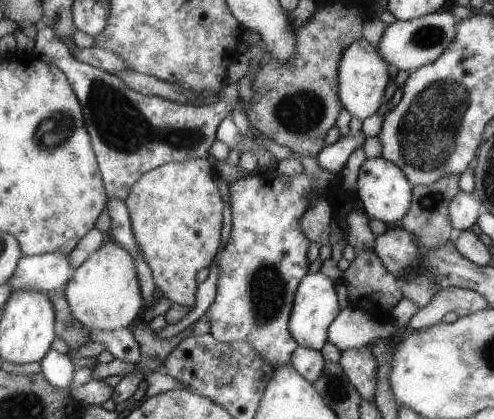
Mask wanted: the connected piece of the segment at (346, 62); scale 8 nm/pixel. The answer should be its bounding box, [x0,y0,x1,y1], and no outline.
[337,38,390,121]

